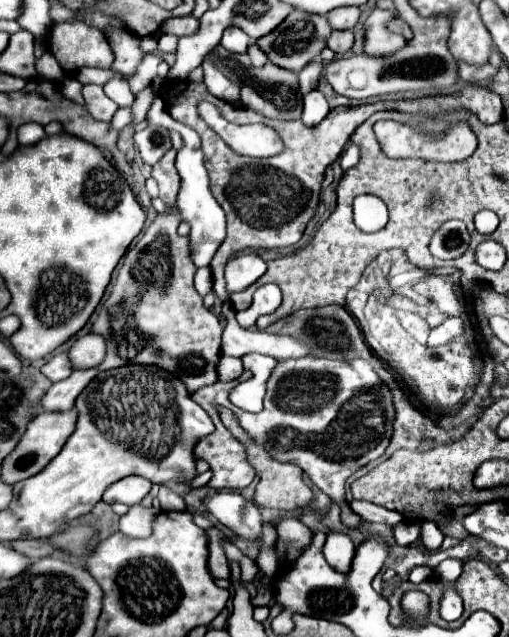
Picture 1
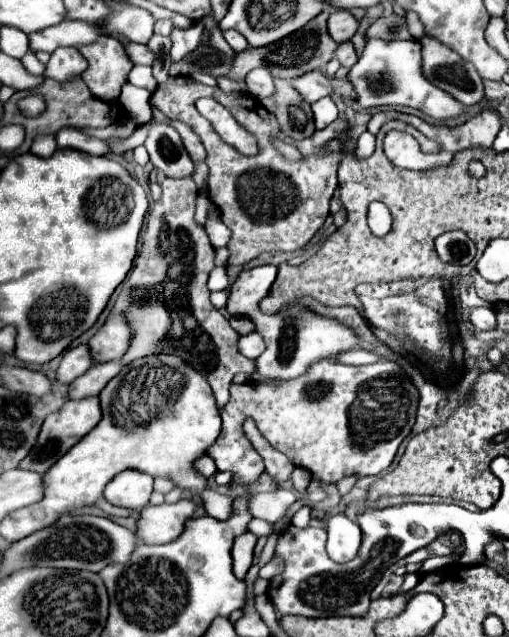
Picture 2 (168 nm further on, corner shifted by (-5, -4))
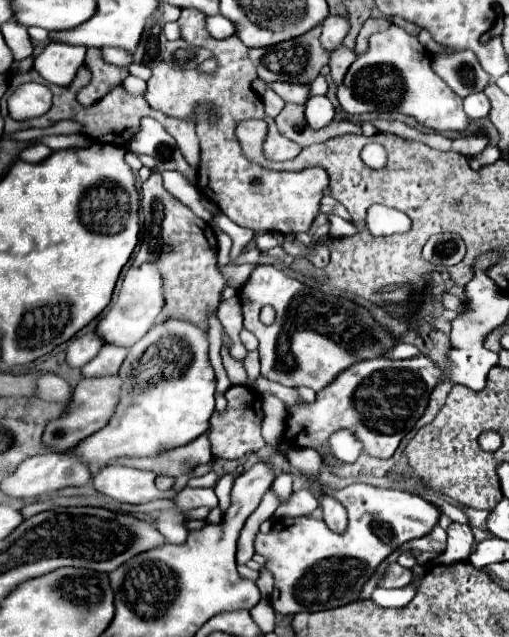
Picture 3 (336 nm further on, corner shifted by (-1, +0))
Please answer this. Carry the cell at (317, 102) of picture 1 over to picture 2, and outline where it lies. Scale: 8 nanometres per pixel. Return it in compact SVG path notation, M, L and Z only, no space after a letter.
M331 97L315 101L311 105L311 109L313 109L313 119L315 119L317 129L323 129L323 127L327 127L329 123L333 123L337 119L337 107L335 107Z

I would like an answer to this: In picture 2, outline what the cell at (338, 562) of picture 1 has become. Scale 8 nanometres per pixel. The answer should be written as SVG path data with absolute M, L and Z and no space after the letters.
M345 513L331 515L327 519L327 553L333 561L345 563L351 561L357 555L357 549L361 545L361 529L355 521L351 521Z

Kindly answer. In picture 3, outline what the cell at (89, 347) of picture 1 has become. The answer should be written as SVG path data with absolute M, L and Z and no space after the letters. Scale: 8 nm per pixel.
M145 263L139 269L129 269L123 279L117 303L111 305L109 311L103 315L103 319L97 323L99 339L109 345L123 345L123 347L135 345L153 327L161 307L163 307L163 291L155 263Z

